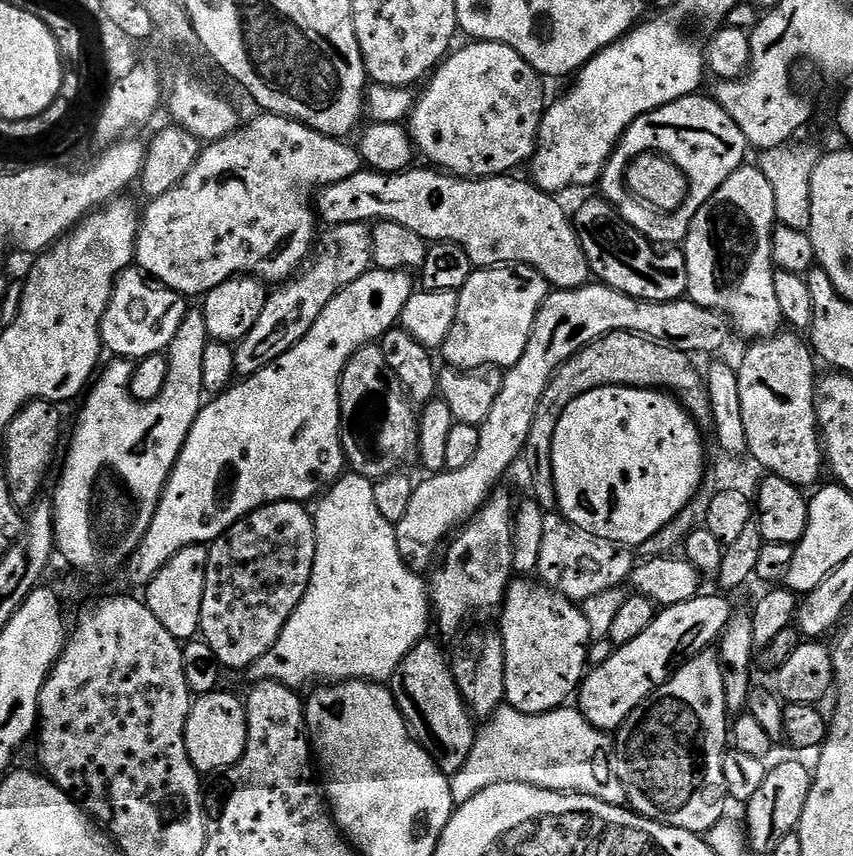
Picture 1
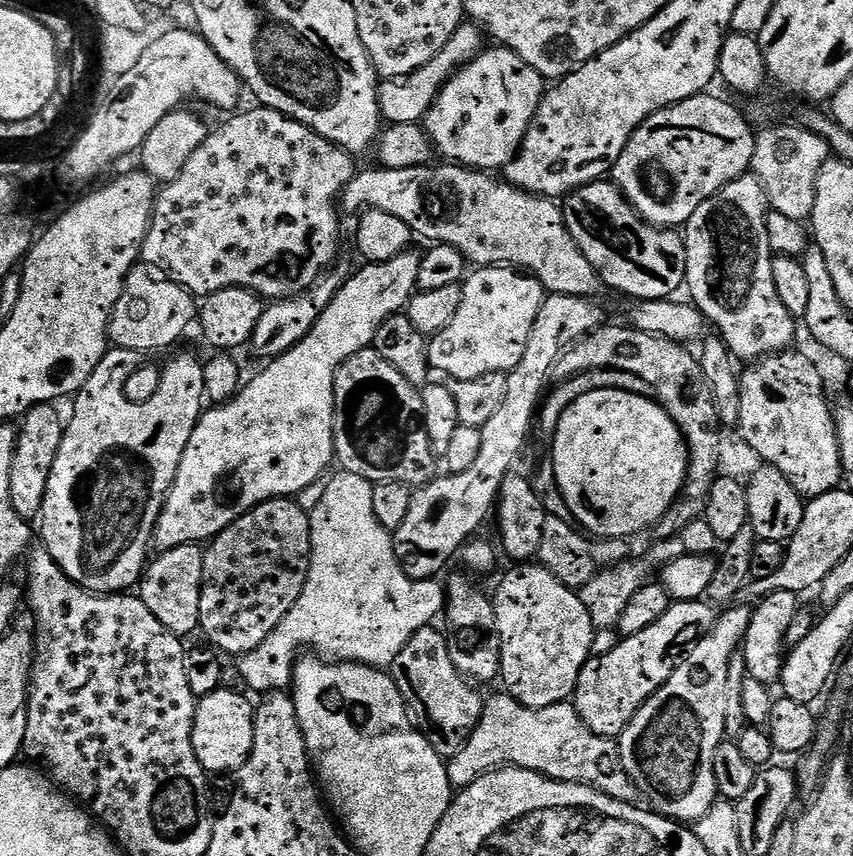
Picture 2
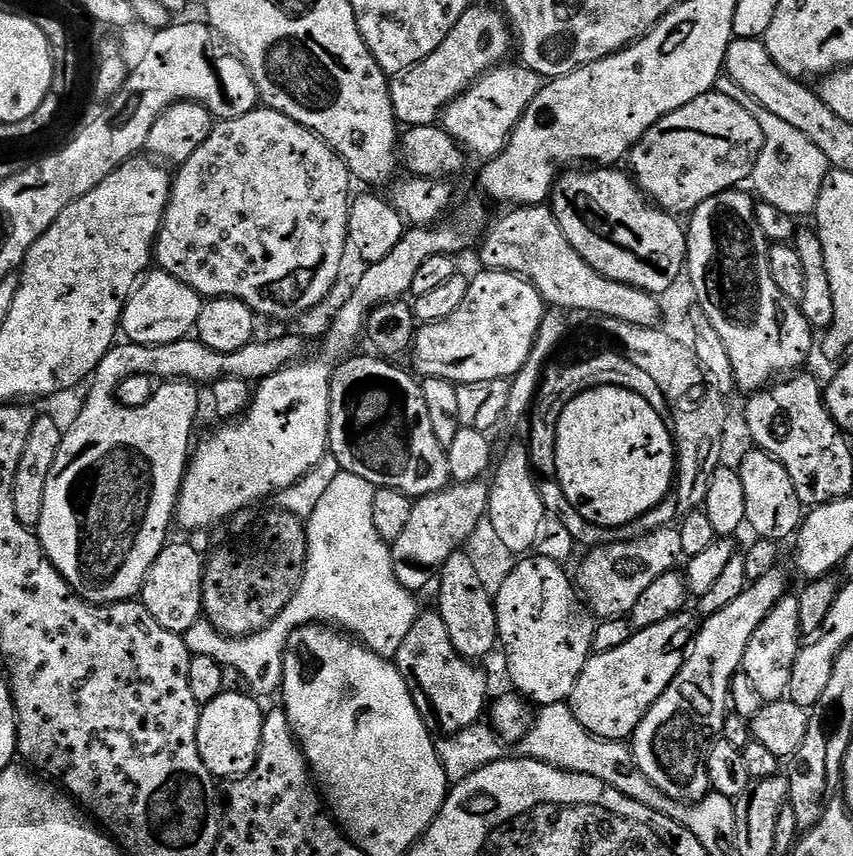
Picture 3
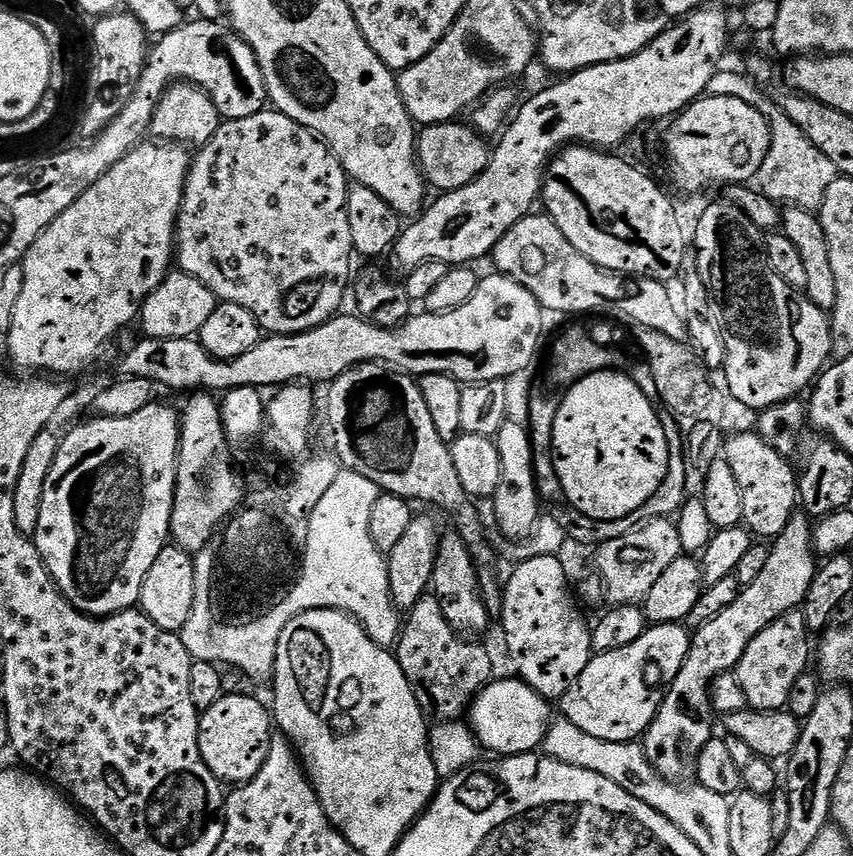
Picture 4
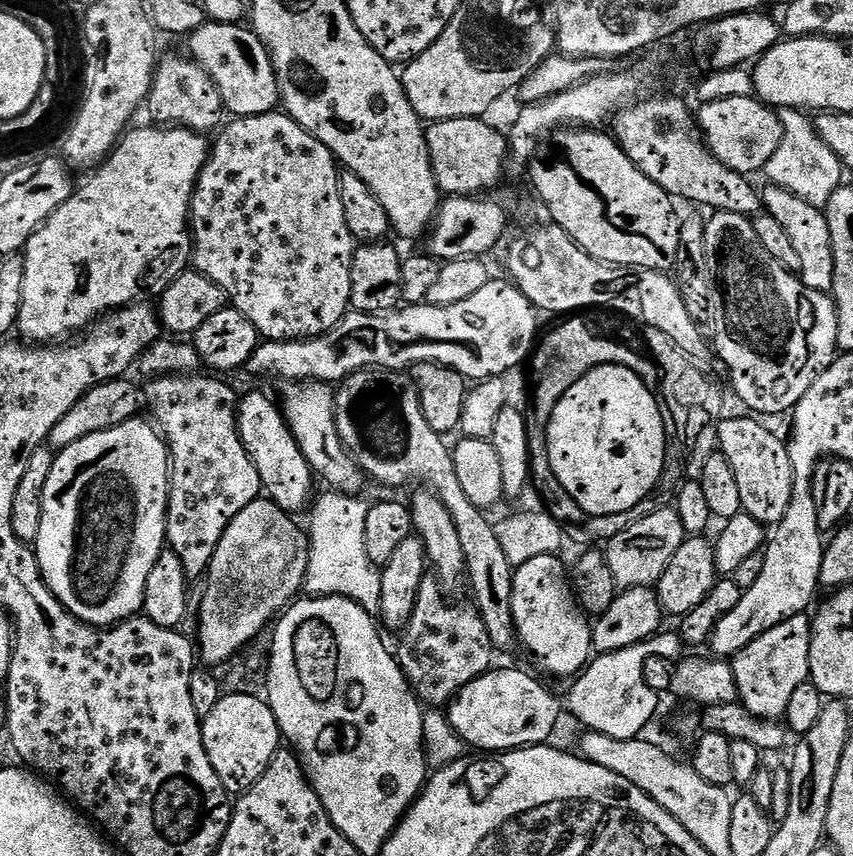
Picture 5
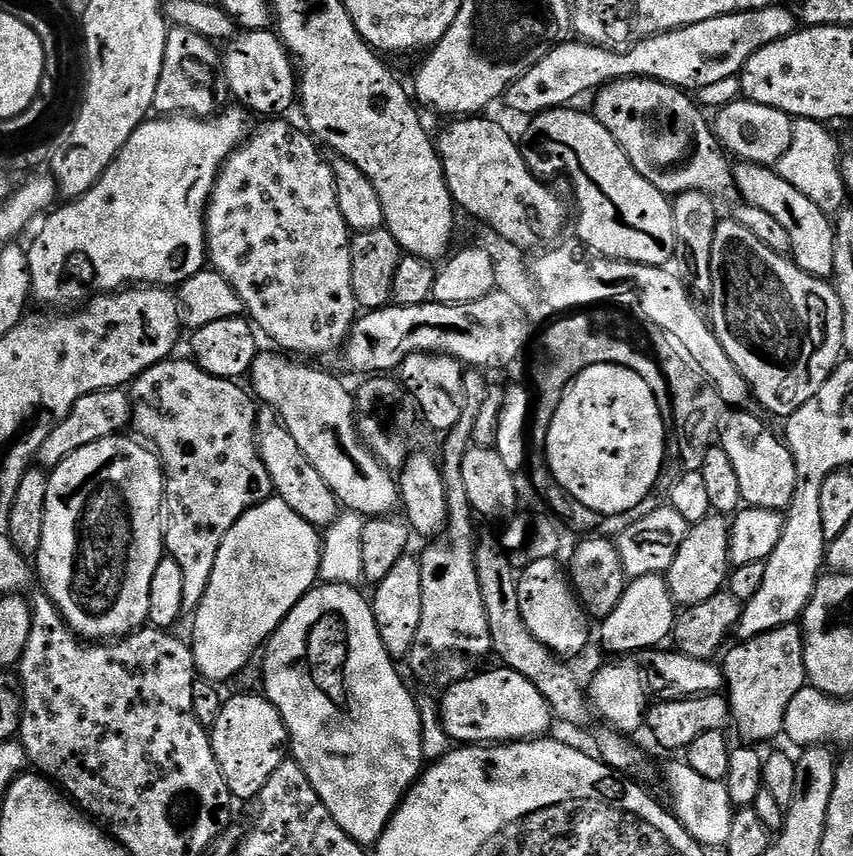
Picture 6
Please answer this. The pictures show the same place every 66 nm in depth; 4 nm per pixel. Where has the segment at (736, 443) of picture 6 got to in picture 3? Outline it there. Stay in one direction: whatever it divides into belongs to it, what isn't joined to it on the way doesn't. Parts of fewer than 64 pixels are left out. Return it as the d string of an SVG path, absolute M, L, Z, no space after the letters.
M749 450L738 469L742 478L742 487L746 489L746 524L756 531L762 540L777 542L791 541L797 535L805 520L806 509L800 503L798 494L794 494L794 482L786 474L786 466L770 452Z

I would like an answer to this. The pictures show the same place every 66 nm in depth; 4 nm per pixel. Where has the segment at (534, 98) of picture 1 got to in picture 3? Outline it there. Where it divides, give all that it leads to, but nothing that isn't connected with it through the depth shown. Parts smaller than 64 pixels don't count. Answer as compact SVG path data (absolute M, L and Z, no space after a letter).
M505 62L478 77L471 86L452 101L442 113L442 127L450 133L465 153L483 158L497 156L506 146L514 126L526 114L526 106L534 102L542 87L542 77L523 63Z

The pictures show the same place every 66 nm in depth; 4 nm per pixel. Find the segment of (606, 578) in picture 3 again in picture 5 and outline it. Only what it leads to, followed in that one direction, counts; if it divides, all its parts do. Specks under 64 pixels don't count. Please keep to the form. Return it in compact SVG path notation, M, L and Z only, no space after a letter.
M662 508L636 521L620 534L615 533L608 541L605 556L616 585L625 590L634 587L651 587L665 573L670 559L678 552L679 546L688 533L682 526L681 518L674 508Z

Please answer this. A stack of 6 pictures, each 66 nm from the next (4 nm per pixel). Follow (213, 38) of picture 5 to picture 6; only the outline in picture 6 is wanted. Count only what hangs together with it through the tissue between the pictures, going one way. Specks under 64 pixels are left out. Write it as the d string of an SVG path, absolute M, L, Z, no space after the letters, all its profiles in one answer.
M245 31L237 35L227 48L222 56L224 76L228 79L231 99L237 105L247 108L253 114L261 112L264 118L280 118L291 104L297 103L298 68L285 48L284 41L275 31Z

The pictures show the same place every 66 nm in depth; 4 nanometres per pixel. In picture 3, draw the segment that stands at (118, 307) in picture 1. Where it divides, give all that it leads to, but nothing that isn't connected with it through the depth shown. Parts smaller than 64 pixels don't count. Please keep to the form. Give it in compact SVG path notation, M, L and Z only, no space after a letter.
M152 270L137 283L125 302L120 328L133 344L165 344L183 340L195 329L198 314L204 306L205 301L190 286L178 282L178 278L170 274Z

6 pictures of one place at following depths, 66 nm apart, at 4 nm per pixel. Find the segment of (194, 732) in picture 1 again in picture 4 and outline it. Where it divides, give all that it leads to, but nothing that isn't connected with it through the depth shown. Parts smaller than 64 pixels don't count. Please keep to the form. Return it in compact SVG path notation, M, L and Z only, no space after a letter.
M225 694L214 706L203 712L200 718L198 746L206 766L220 781L228 786L239 786L250 782L262 762L274 739L274 716L264 709L260 700L252 696L232 696Z

